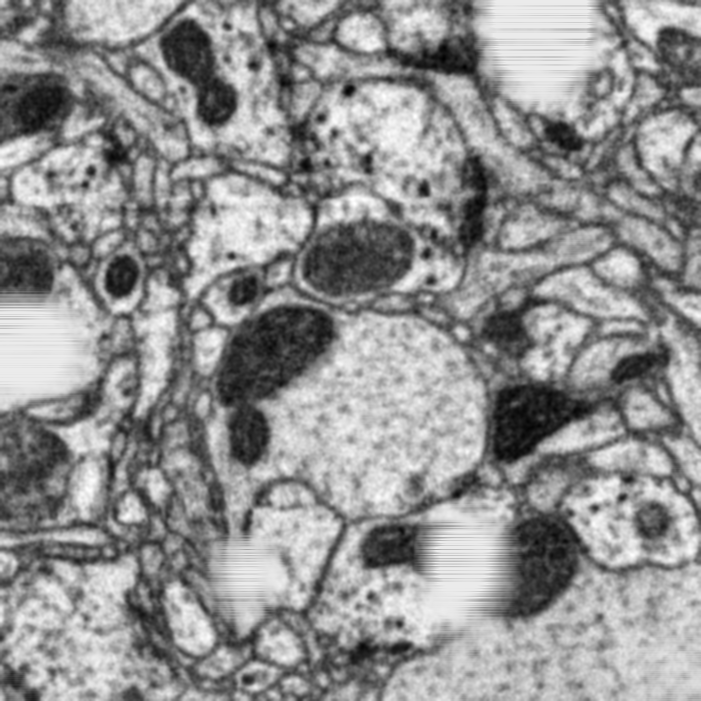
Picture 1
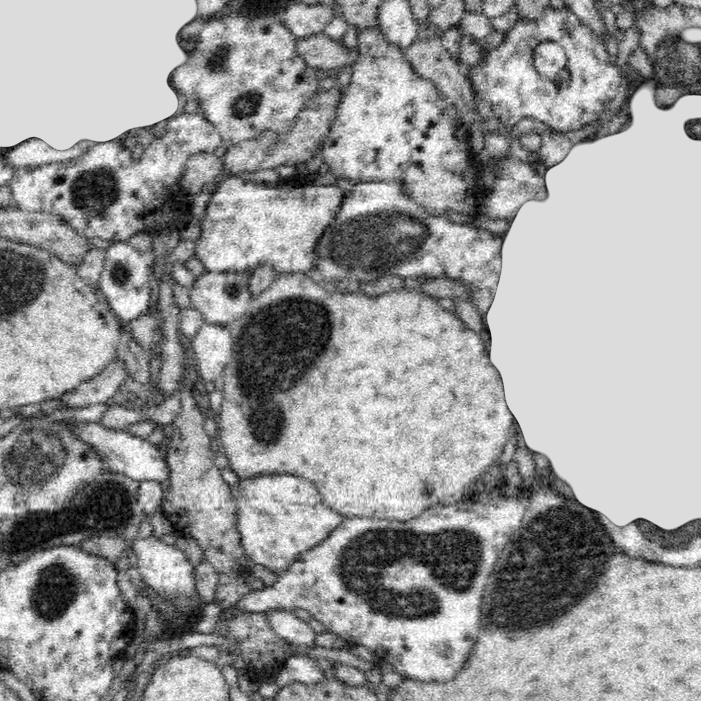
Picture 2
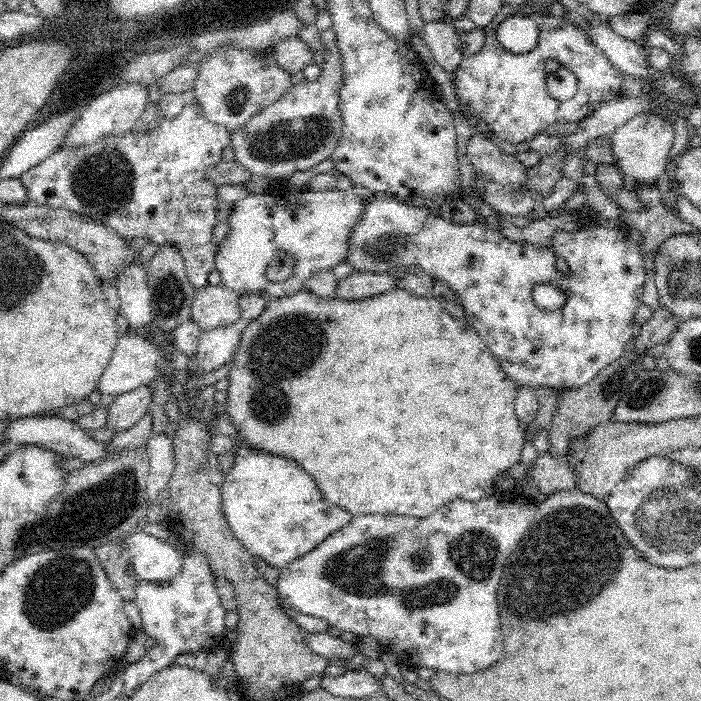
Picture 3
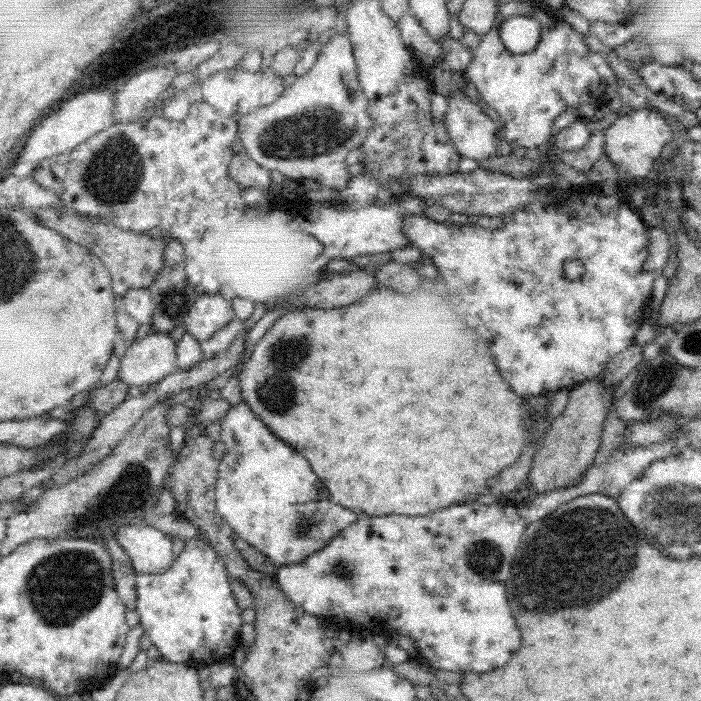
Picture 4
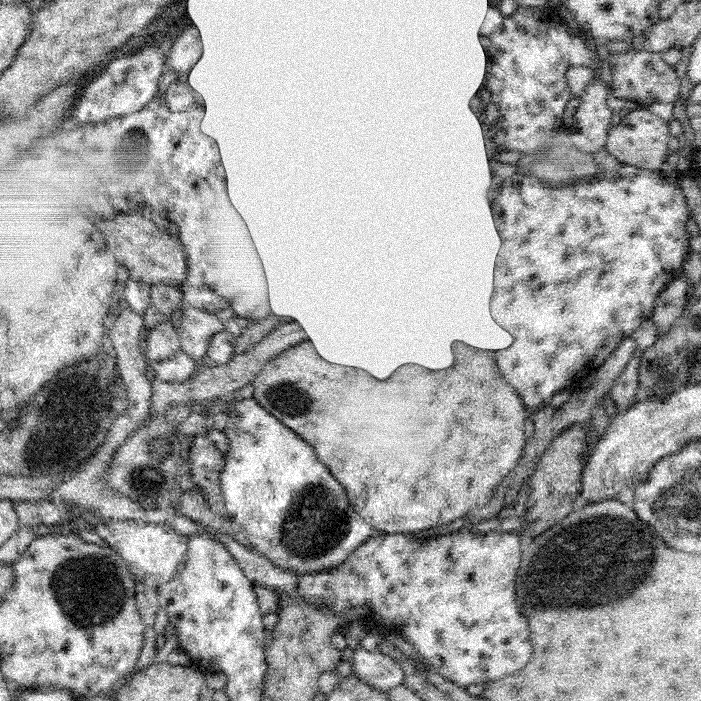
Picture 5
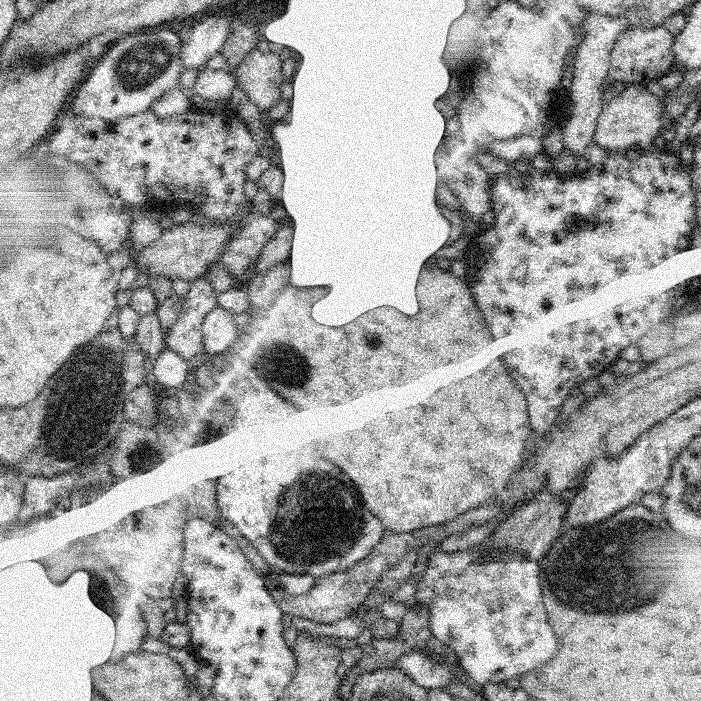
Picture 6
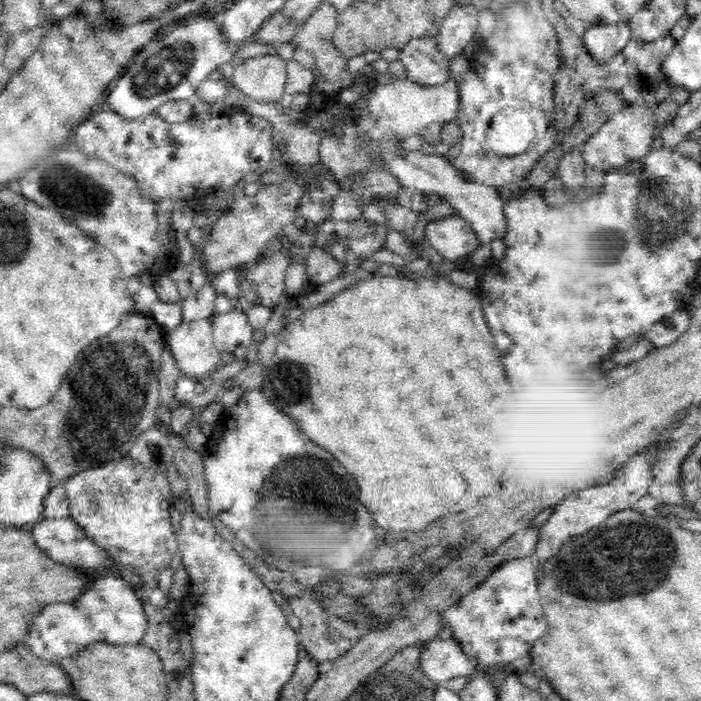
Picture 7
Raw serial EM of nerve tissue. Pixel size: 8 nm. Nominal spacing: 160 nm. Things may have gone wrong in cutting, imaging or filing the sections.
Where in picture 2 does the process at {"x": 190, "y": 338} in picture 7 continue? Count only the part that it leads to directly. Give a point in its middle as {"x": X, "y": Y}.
{"x": 220, "y": 297}

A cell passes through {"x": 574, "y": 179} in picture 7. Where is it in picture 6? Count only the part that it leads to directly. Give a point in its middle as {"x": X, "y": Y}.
{"x": 592, "y": 60}

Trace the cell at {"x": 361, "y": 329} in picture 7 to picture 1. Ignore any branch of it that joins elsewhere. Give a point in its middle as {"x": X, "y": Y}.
{"x": 379, "y": 408}

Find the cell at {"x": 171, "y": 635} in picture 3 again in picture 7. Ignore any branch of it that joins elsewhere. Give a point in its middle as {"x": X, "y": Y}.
{"x": 244, "y": 652}

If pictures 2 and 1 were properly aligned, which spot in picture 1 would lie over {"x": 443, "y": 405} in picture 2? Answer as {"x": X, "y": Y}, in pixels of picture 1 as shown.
{"x": 432, "y": 411}

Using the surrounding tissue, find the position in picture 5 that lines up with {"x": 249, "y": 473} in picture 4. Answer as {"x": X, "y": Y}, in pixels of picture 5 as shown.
{"x": 260, "y": 474}

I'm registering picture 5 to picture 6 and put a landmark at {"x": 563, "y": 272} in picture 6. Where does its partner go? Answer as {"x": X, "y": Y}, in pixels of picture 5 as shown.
{"x": 570, "y": 272}

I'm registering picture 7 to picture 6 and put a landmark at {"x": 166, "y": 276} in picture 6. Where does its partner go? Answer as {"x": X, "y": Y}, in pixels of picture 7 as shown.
{"x": 177, "y": 283}

